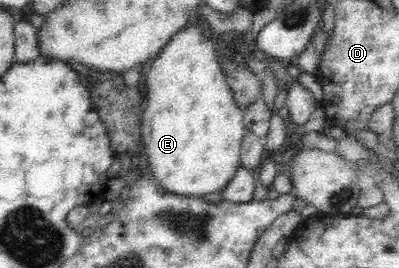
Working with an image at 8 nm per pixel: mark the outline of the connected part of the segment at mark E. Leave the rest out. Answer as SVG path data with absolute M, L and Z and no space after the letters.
M189 25L185 26L184 29L178 29L176 33L172 33L172 36L166 45L162 47L159 53L150 61L148 71L145 73L145 86L146 86L146 97L144 103L144 111L141 113L139 124L139 135L142 136L146 155L148 155L148 161L150 164L150 169L157 182L167 191L173 194L178 194L180 196L196 196L203 197L206 193L216 193L222 188L228 185L228 181L234 177L238 165L241 163L241 145L243 142L243 137L247 131L246 126L244 126L244 109L240 109L235 103L233 98L232 90L227 82L226 74L223 70L223 65L221 65L220 58L220 44L219 47L214 39L208 38L204 32L200 29L200 26Z

